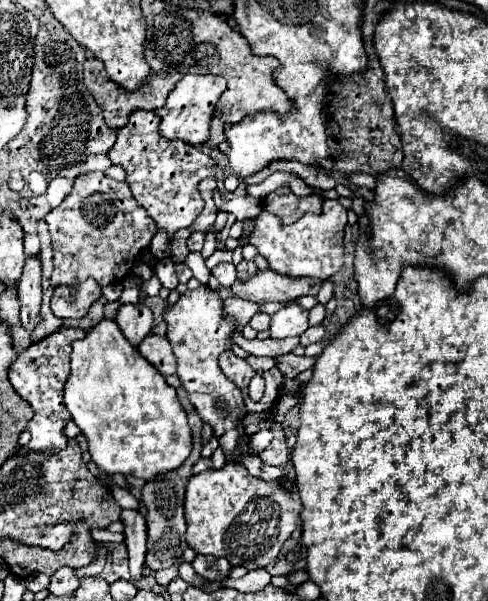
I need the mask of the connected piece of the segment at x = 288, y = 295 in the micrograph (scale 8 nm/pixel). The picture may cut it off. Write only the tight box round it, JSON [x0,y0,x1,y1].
[230,270,322,304]

